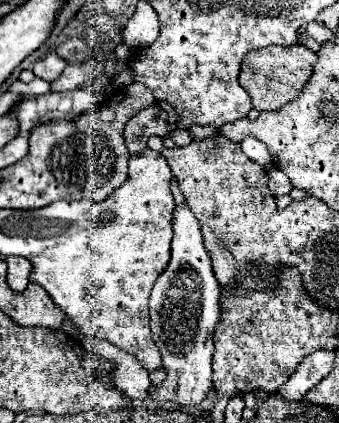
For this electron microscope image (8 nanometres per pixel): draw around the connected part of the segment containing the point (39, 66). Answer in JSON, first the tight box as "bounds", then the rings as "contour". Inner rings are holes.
{"bounds":[32,54,68,82],"contour":[[[48,54],[46,58],[42,58],[40,62],[36,62],[36,64],[34,64],[32,72],[34,72],[38,78],[42,78],[42,80],[54,82],[54,80],[62,74],[62,70],[66,68],[66,64],[68,64],[68,62],[66,62],[62,56]]]}

